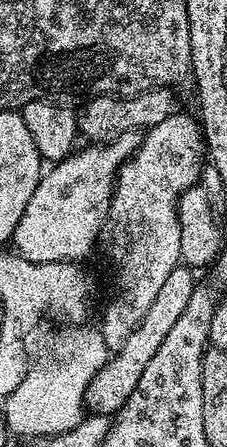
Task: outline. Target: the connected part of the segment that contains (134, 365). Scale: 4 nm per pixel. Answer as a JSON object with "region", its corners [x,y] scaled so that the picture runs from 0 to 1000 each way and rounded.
{"region":[[[806,593],[767,600],[753,615],[740,615],[731,631],[705,642],[705,660],[687,660],[670,687],[652,687],[652,705],[608,727],[608,738],[568,758],[498,783],[485,801],[454,805],[419,826],[405,848],[379,868],[374,913],[401,926],[441,933],[485,933],[520,922],[546,902],[564,902],[564,884],[599,875],[599,857],[617,857],[617,839],[634,839],[634,821],[652,821],[652,810],[670,794],[687,794],[687,783],[705,779],[705,767],[722,767],[722,756],[740,740],[758,740],[775,714],[811,698],[811,687],[828,687],[828,669],[846,669],[863,624],[850,624],[850,609]]]}

